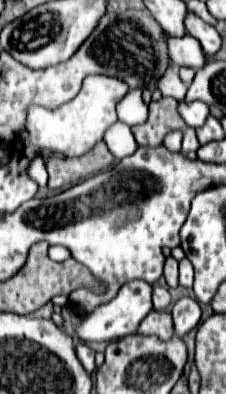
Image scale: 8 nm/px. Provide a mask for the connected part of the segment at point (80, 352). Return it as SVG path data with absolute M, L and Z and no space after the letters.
M78 343L78 345L76 345L76 355L78 355L80 363L84 365L84 369L86 369L88 373L92 373L92 371L96 369L96 367L94 367L94 351L92 351L88 345Z

